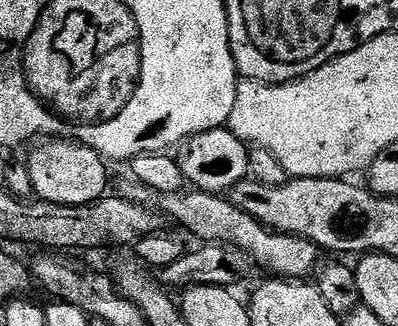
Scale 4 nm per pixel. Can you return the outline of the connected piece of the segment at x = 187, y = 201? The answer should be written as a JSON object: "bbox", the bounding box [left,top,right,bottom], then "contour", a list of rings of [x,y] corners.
{"bbox":[120,180,320,280],"contour":[[[129,180],[120,190],[121,197],[129,202],[139,202],[141,206],[153,207],[154,201],[158,201],[157,209],[161,211],[167,219],[179,222],[183,226],[183,231],[191,230],[202,244],[211,242],[221,242],[228,246],[235,246],[243,250],[247,256],[255,263],[258,262],[266,270],[271,270],[271,275],[277,276],[282,280],[306,280],[315,273],[319,265],[318,256],[320,249],[314,242],[309,242],[307,238],[301,238],[296,234],[282,234],[279,230],[272,230],[265,226],[256,216],[244,212],[244,208],[236,208],[229,197],[221,194],[209,194],[203,190],[193,188],[183,189],[176,194],[158,194],[151,187],[138,182]]]}

